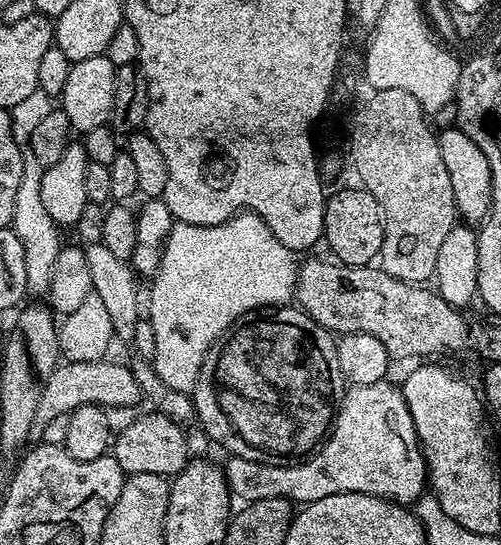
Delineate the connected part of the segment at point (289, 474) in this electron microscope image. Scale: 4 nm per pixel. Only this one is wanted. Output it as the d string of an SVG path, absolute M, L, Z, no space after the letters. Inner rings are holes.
M386 379L373 385L350 386L346 391L326 439L308 459L277 466L230 456L223 468L232 496L243 503L277 497L297 505L343 492L365 493L404 505L420 499L429 487L427 457L419 446L402 390Z

